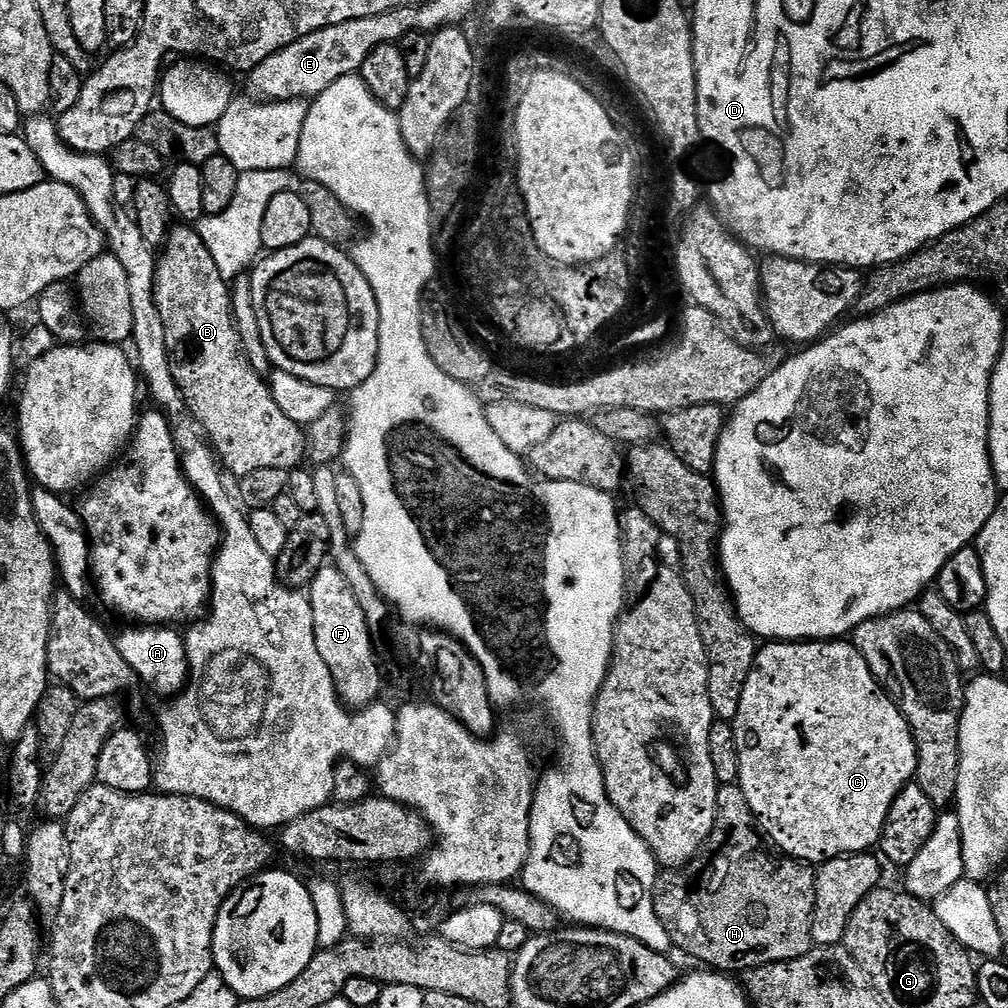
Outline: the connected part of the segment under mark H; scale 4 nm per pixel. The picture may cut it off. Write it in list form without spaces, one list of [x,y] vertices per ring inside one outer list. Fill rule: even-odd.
[[[739,783],[720,784],[716,825],[700,853],[684,867],[663,874],[654,892],[656,920],[682,951],[704,963],[701,965],[725,974],[743,974],[750,968],[802,958],[812,951],[816,872],[809,865],[769,847]]]

